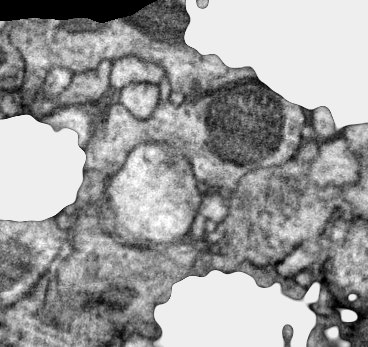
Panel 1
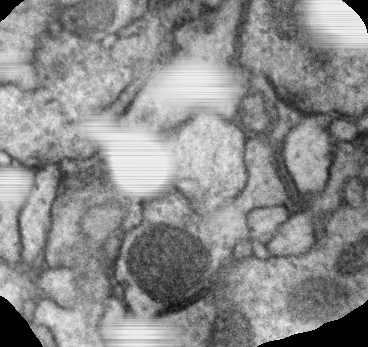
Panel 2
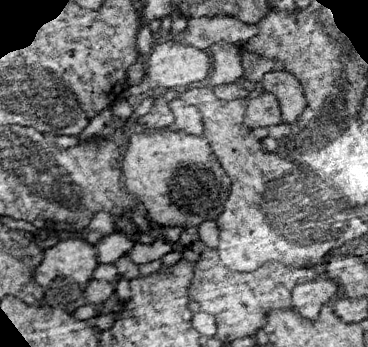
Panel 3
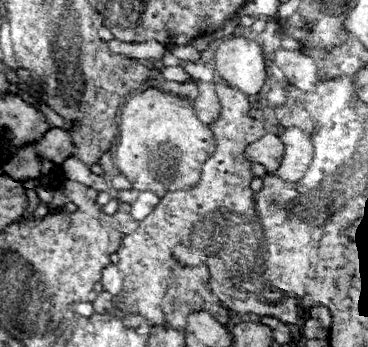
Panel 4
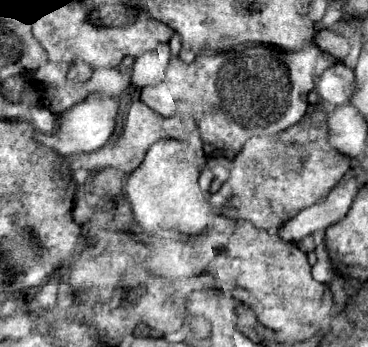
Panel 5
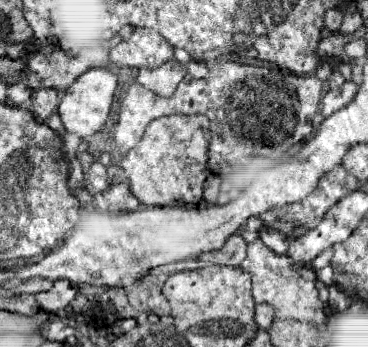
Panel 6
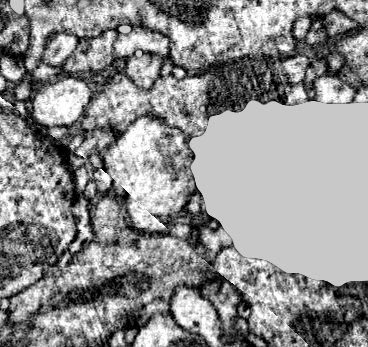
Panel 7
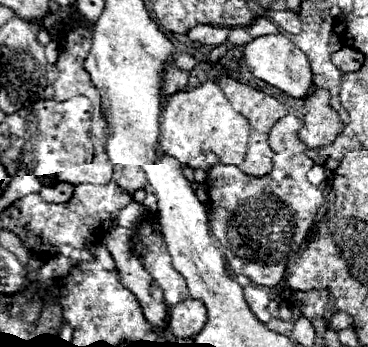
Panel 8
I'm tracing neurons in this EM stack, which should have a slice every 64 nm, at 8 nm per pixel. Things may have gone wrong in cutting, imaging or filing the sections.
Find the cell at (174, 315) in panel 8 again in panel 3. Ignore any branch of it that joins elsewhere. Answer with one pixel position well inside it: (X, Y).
(308, 298)

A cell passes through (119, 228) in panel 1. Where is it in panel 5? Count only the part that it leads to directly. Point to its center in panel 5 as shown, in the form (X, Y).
(173, 191)

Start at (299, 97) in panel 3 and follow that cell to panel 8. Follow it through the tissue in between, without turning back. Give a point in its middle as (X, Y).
(319, 125)

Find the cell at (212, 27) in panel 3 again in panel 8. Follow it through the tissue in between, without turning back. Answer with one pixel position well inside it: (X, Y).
(346, 60)

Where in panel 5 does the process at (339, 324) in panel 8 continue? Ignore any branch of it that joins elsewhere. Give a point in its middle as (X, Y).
(317, 7)

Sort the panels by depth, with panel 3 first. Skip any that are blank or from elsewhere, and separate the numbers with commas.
3, 4, 7, 1, 5, 2, 6, 8

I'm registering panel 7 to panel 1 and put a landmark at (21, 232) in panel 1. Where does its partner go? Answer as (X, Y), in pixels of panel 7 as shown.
(42, 213)

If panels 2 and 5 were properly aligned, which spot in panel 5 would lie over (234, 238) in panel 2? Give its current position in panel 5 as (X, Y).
(188, 66)

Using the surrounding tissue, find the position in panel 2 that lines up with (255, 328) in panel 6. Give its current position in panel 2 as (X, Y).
(34, 87)

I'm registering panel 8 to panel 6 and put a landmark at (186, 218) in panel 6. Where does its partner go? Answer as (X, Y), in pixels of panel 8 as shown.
(144, 134)

